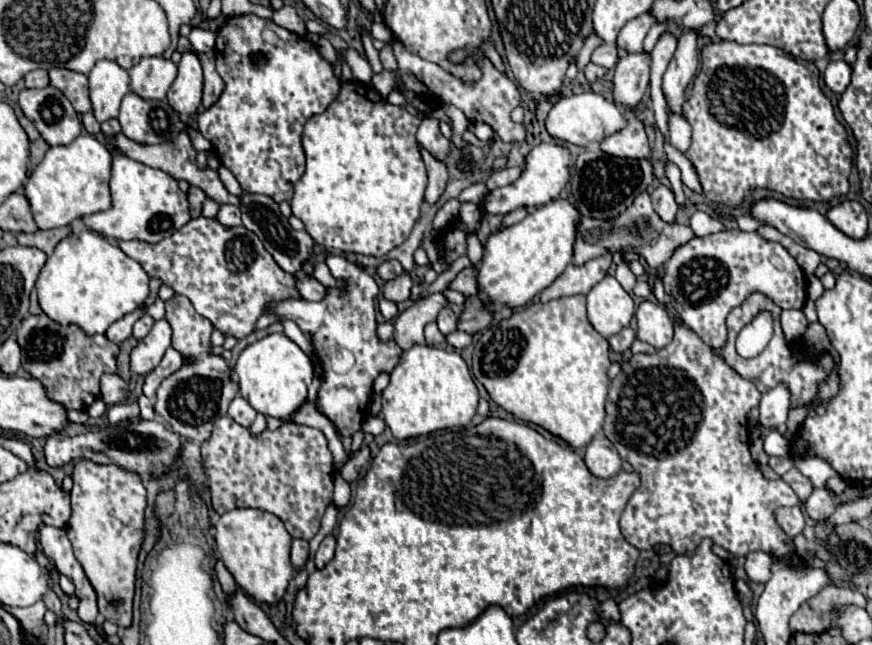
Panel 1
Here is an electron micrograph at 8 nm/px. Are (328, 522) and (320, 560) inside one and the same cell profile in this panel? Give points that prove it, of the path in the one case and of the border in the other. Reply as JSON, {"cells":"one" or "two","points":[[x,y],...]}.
{"cells":"two","points":[[312,563],[315,553],[319,549],[319,545],[321,545],[321,541],[327,535],[334,533]]}

